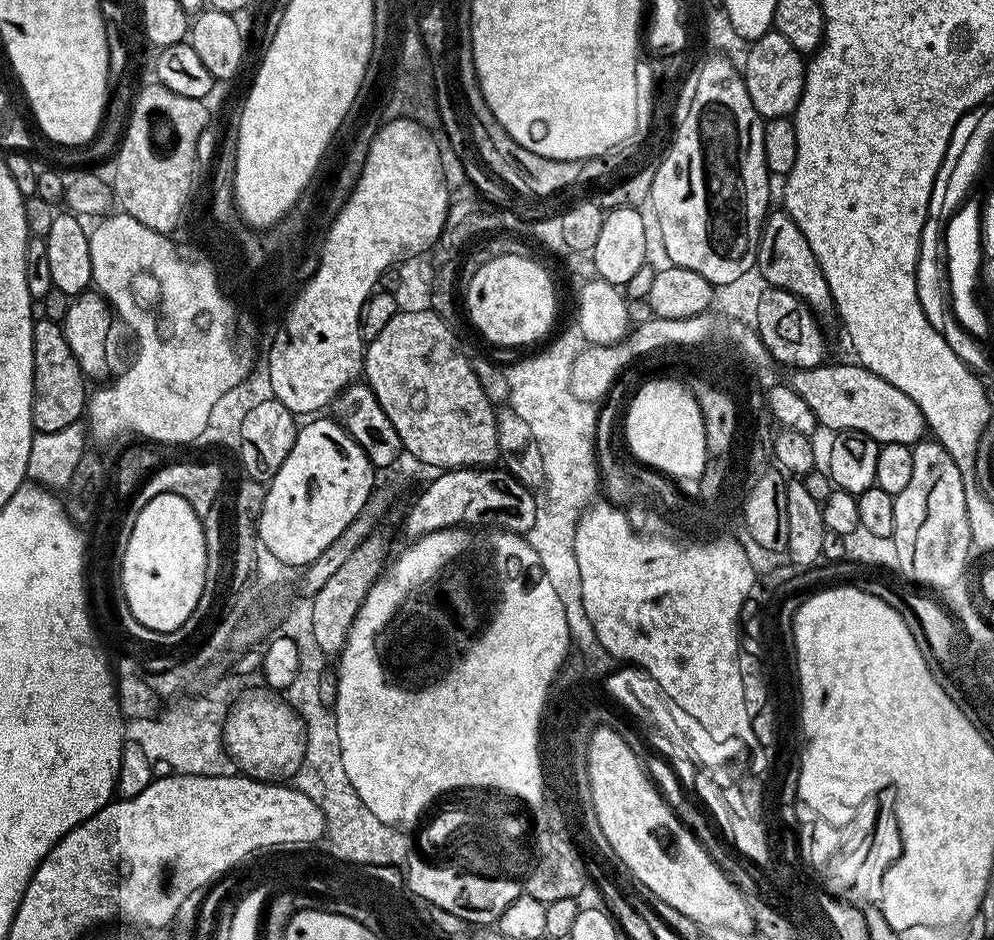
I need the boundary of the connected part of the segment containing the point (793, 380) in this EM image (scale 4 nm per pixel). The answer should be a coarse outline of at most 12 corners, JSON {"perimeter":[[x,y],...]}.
{"perimeter":[[859,363],[797,368],[817,425],[920,443],[922,410]]}

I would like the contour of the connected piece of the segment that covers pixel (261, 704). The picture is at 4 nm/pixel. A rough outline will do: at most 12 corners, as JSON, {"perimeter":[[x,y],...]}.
{"perimeter":[[279,691],[225,711],[223,750],[252,780],[291,781],[304,718]]}

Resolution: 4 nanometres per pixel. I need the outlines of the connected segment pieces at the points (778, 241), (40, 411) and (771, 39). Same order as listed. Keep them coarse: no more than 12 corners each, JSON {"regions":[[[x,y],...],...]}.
{"regions":[[[783,210],[765,217],[756,252],[765,285],[817,317],[830,286],[805,235]],[[55,320],[32,325],[32,426],[86,412],[78,359]],[[769,30],[750,44],[744,85],[761,118],[795,113],[805,57]]]}

